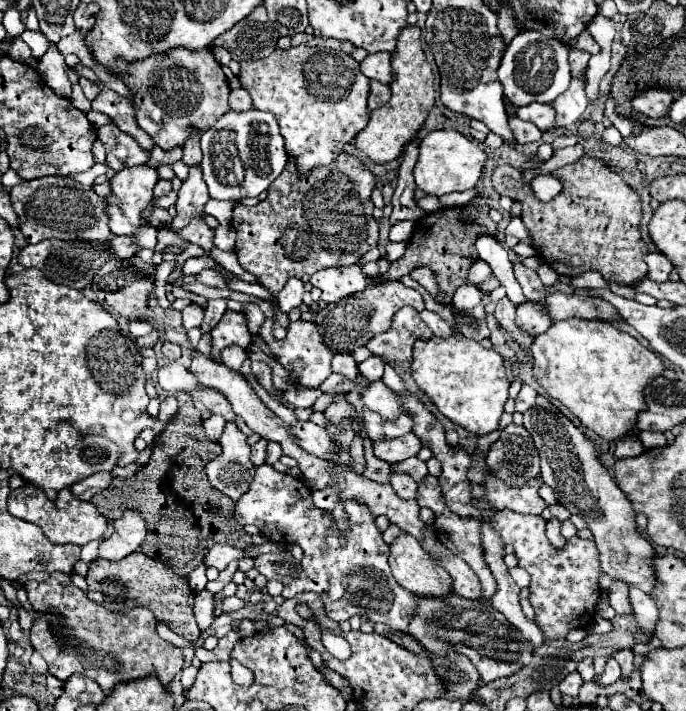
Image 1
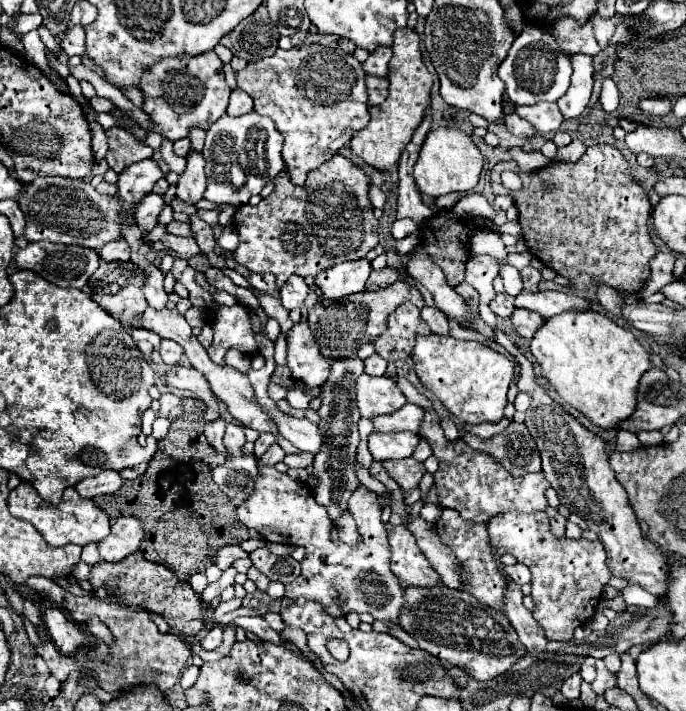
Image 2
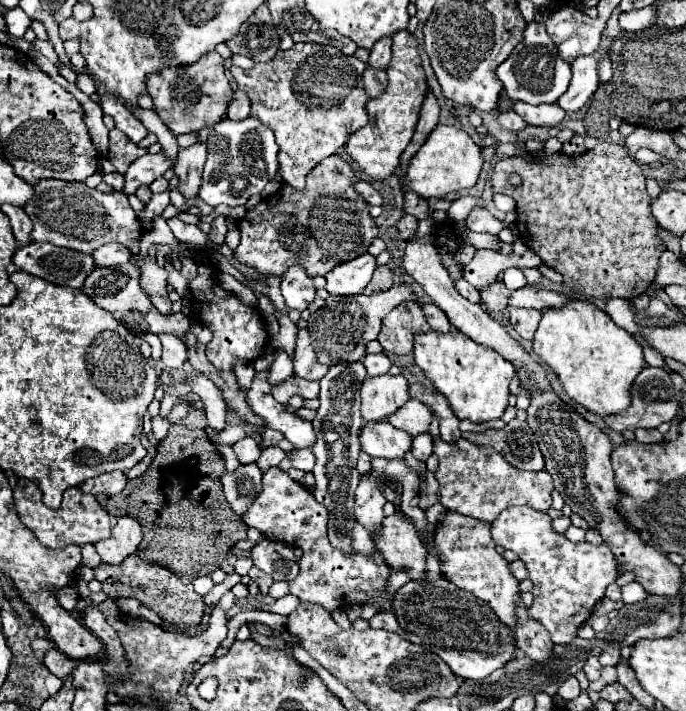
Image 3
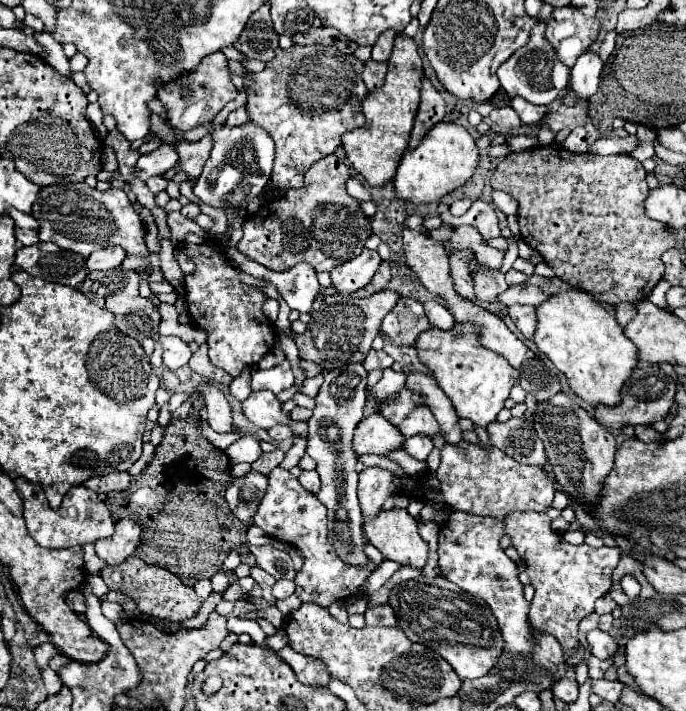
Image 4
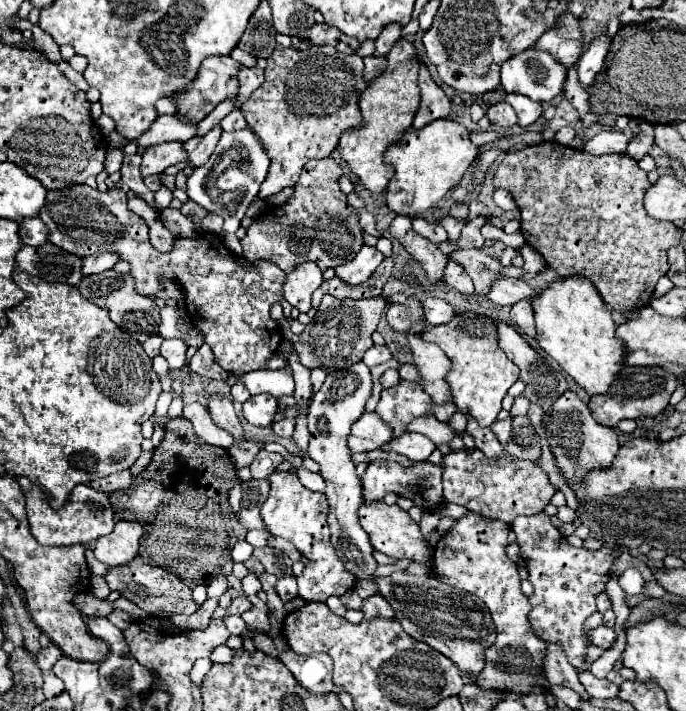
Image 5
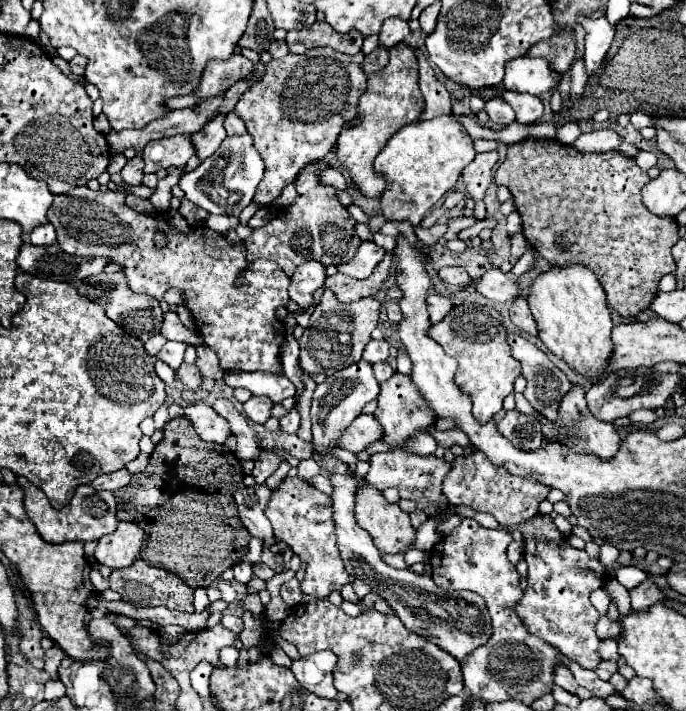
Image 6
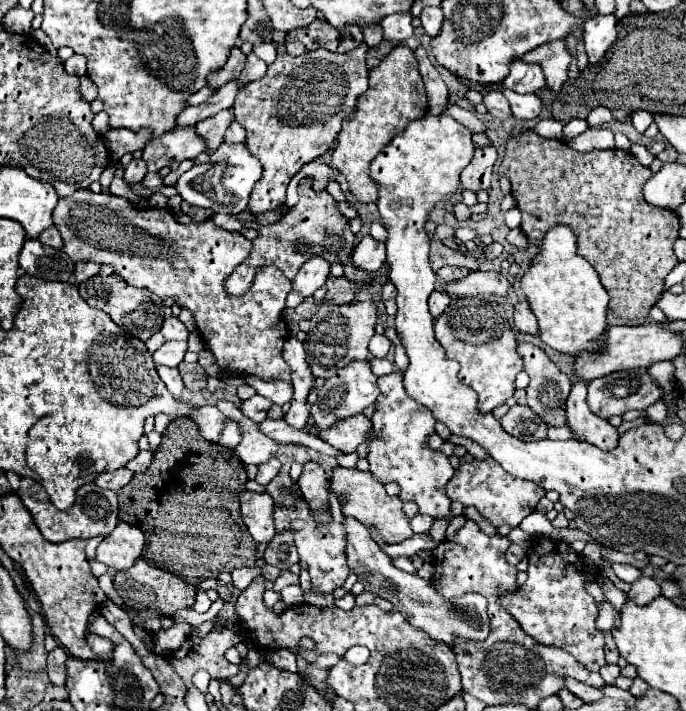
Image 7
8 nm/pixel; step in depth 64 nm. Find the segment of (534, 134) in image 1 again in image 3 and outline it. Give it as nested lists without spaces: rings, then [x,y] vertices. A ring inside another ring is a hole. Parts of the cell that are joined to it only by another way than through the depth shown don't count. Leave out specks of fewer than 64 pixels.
[[[514,110],[498,112],[496,122],[498,122],[502,128],[506,128],[506,130],[514,130],[514,132],[518,132],[518,130],[522,130],[522,128],[526,126],[526,122],[524,122],[524,120],[514,112]]]

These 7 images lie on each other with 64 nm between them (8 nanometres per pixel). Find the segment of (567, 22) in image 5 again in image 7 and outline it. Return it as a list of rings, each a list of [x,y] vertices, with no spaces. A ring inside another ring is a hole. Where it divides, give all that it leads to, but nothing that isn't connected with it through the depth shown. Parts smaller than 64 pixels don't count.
[[[556,40],[550,44],[544,44],[528,54],[524,54],[520,60],[528,62],[528,64],[538,64],[546,76],[548,88],[552,88],[554,92],[560,90],[560,86],[566,82],[568,78],[568,66],[570,66],[570,52],[566,48],[564,40]]]

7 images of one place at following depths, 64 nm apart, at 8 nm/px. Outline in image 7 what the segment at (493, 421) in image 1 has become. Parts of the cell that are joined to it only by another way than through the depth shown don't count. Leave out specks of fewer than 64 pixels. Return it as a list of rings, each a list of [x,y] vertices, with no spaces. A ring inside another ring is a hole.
[[[456,298],[448,304],[446,312],[434,324],[436,340],[444,346],[446,356],[456,360],[460,368],[460,380],[472,386],[478,394],[478,408],[492,412],[514,396],[514,378],[522,370],[524,360],[516,348],[518,338],[510,328],[506,310],[496,300],[480,298]]]

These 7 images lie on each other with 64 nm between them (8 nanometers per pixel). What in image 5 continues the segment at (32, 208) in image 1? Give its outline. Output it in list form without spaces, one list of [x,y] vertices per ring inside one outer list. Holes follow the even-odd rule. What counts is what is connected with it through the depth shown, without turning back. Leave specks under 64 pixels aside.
[[[74,184],[74,186],[66,186],[66,188],[62,188],[62,190],[50,190],[50,192],[48,192],[48,198],[46,198],[46,206],[40,210],[40,218],[46,222],[46,226],[48,226],[48,230],[50,230],[48,240],[50,240],[52,244],[56,244],[56,246],[68,250],[70,254],[76,254],[76,256],[90,256],[90,254],[96,254],[96,252],[116,252],[116,254],[120,256],[120,260],[126,260],[126,262],[130,264],[130,268],[132,268],[130,274],[132,274],[132,278],[134,278],[134,288],[136,288],[136,292],[140,292],[140,294],[144,294],[144,296],[156,296],[158,292],[162,292],[162,290],[164,290],[162,278],[172,280],[172,282],[178,282],[178,284],[182,286],[182,290],[184,290],[186,310],[188,310],[188,314],[190,314],[194,326],[204,334],[204,342],[212,348],[216,362],[218,362],[226,372],[232,372],[232,374],[246,374],[246,372],[252,372],[252,370],[264,370],[264,368],[268,368],[270,358],[276,354],[276,350],[278,350],[278,346],[280,346],[280,342],[282,342],[282,330],[280,330],[278,322],[272,320],[272,316],[270,316],[272,304],[284,300],[280,288],[284,286],[284,276],[286,276],[286,274],[280,272],[280,268],[276,268],[276,264],[268,264],[266,260],[264,260],[264,262],[254,262],[252,266],[242,264],[242,262],[224,246],[224,242],[220,240],[218,234],[198,234],[194,240],[174,238],[174,248],[172,248],[172,252],[162,254],[162,252],[158,252],[156,248],[152,248],[152,244],[150,244],[150,240],[148,240],[148,232],[150,232],[148,224],[146,224],[138,214],[134,214],[134,212],[126,206],[126,192],[120,190],[120,188],[112,188],[112,190],[108,190],[108,192],[100,192],[100,190],[92,190],[92,188],[86,186],[86,184]]]

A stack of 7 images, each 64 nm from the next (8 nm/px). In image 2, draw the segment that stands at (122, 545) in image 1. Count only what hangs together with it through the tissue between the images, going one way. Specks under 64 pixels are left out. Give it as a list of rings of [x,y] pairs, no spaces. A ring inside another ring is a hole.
[[[122,516],[112,524],[112,532],[108,534],[108,538],[98,542],[100,558],[106,562],[120,562],[128,554],[140,548],[142,538],[144,538],[144,530],[140,520],[132,516],[128,518]]]

